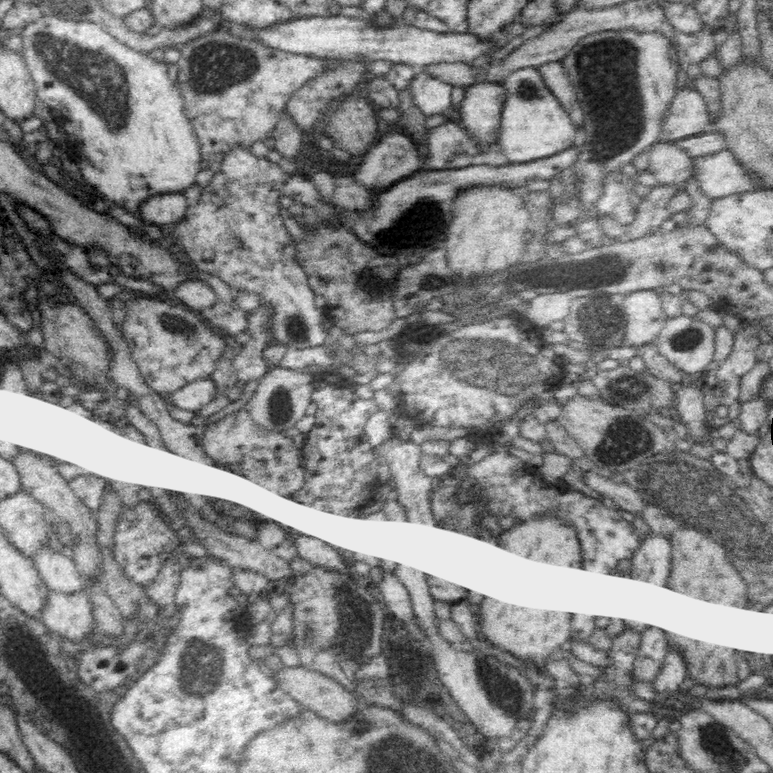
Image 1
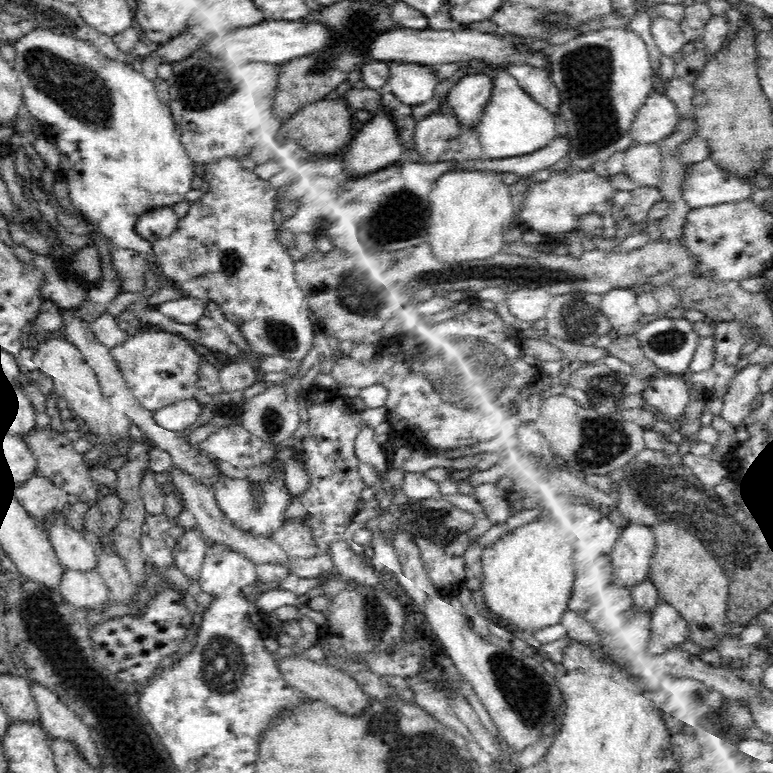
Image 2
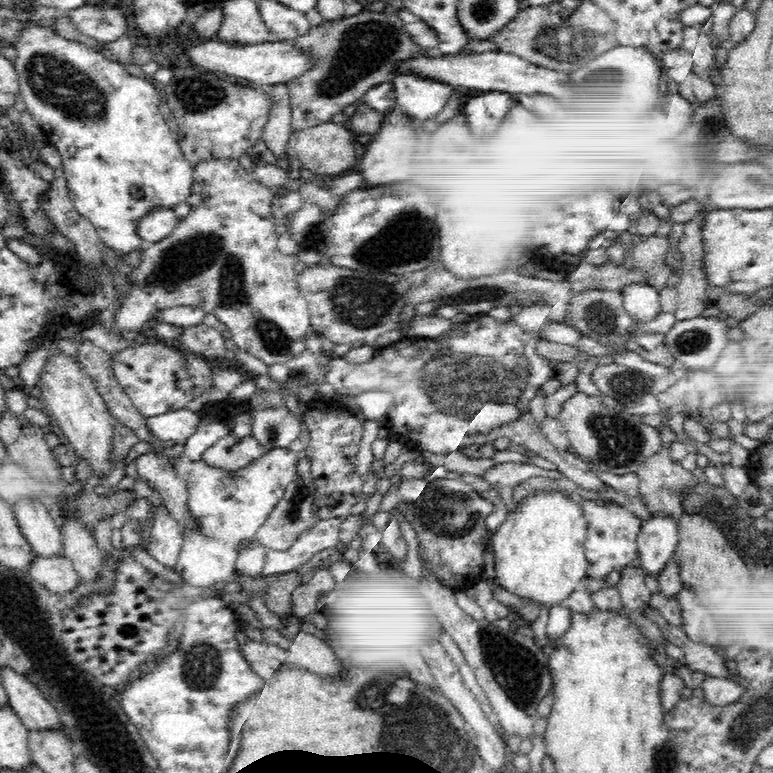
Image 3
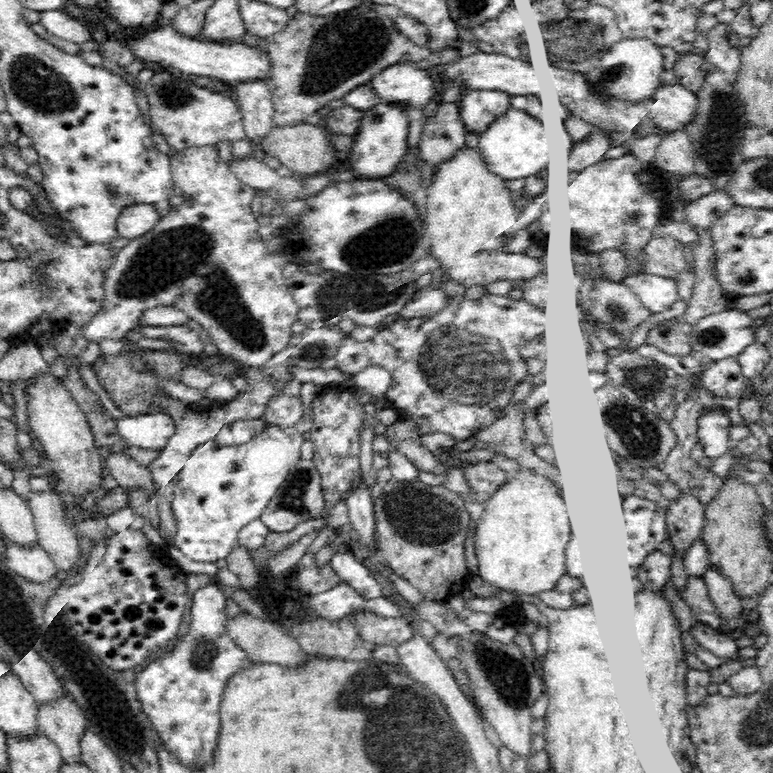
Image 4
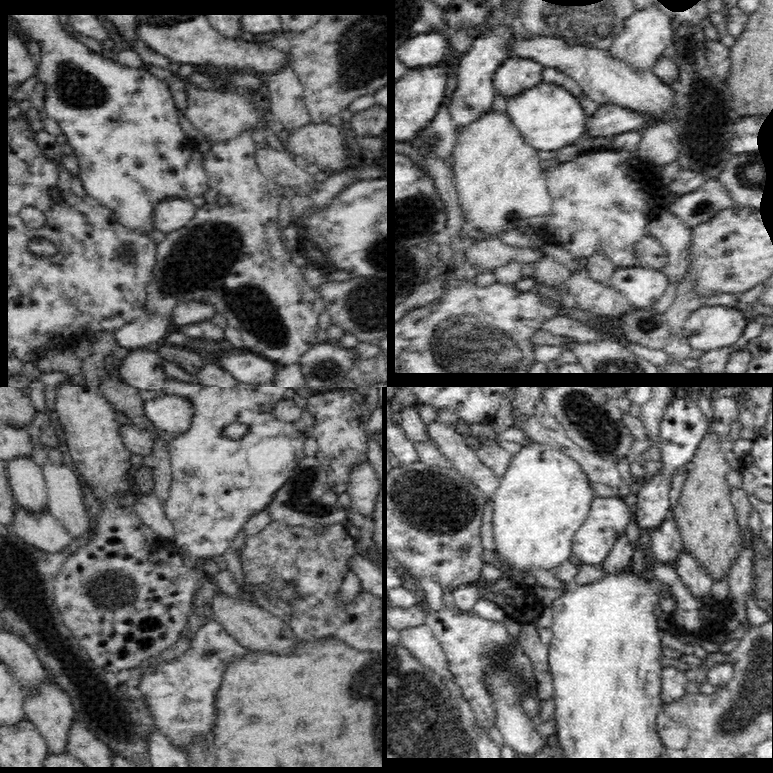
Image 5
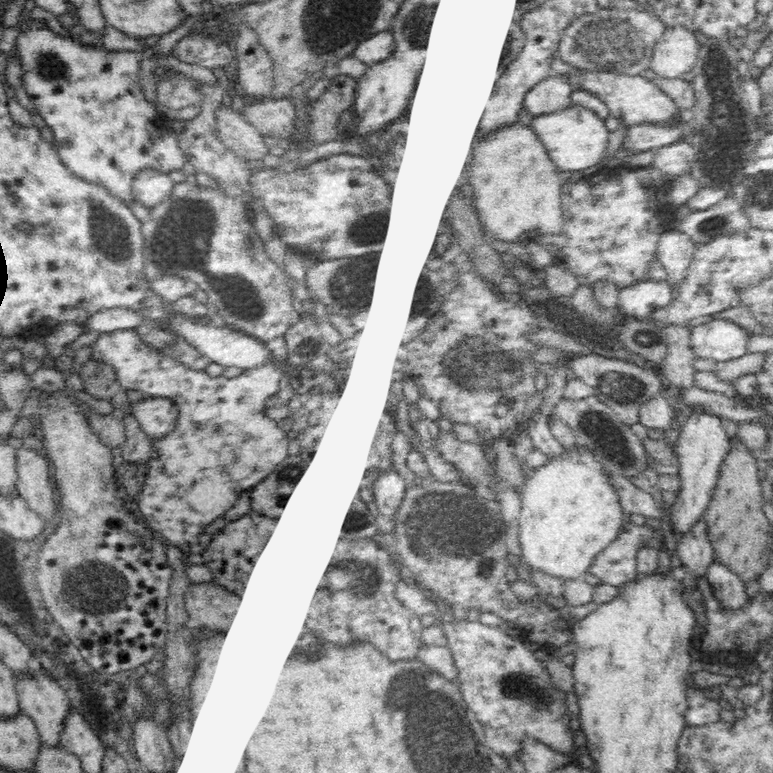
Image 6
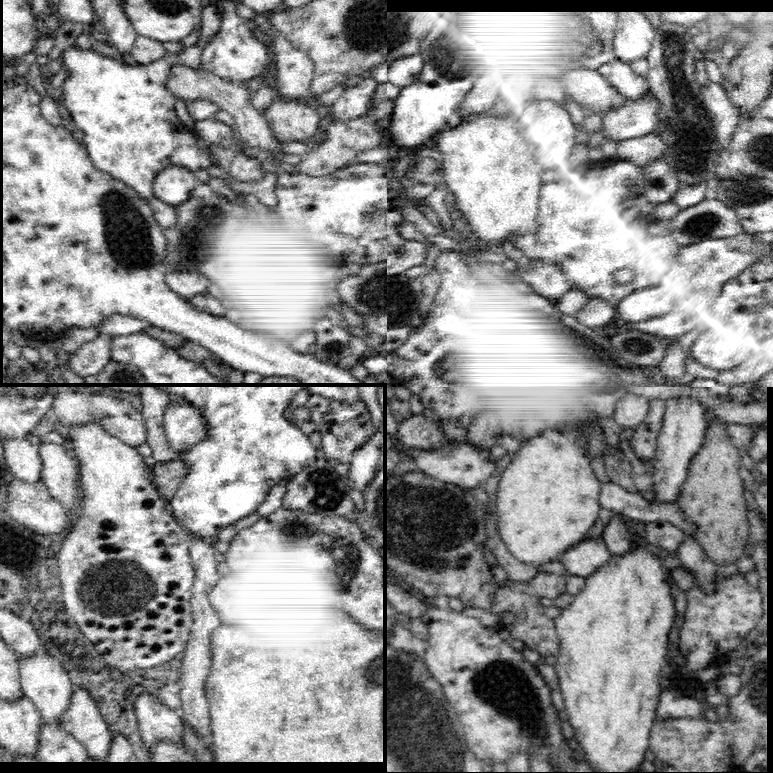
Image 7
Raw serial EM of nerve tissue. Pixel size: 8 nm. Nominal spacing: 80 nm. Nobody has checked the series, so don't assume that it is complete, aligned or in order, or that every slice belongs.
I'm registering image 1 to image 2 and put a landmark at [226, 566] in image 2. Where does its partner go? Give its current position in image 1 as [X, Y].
[206, 568]

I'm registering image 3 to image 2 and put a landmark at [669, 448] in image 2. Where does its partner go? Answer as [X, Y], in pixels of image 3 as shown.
[692, 451]

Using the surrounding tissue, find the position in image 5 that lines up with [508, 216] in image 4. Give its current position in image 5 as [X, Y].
[536, 190]

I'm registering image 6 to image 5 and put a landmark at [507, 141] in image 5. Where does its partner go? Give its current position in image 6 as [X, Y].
[527, 165]

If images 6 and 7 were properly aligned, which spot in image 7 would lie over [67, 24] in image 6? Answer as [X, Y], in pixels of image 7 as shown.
[99, 33]

